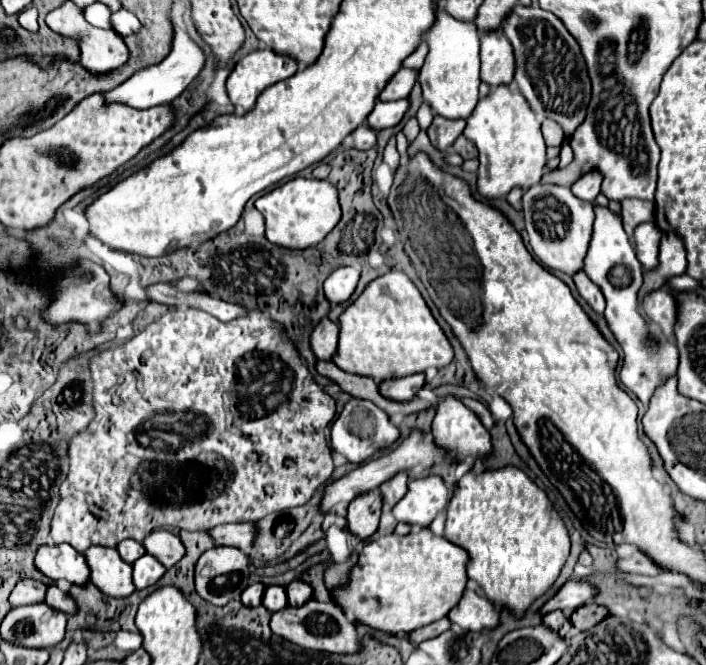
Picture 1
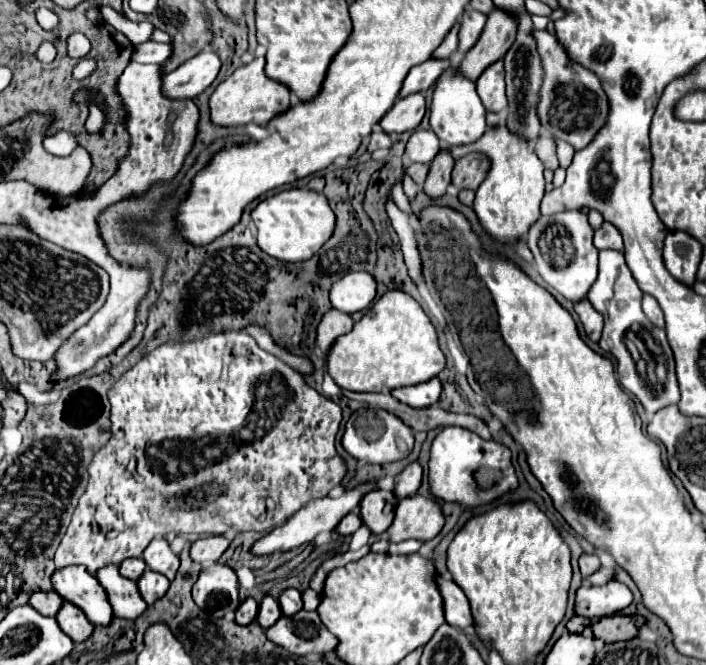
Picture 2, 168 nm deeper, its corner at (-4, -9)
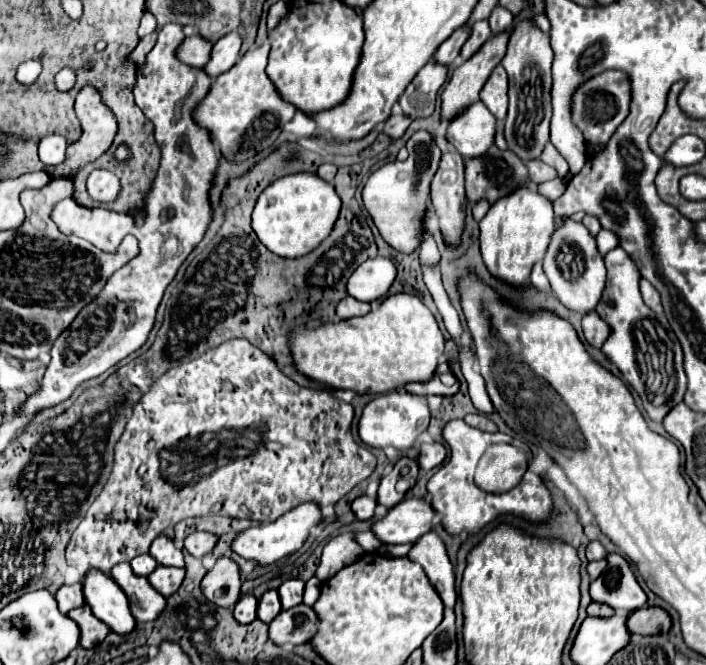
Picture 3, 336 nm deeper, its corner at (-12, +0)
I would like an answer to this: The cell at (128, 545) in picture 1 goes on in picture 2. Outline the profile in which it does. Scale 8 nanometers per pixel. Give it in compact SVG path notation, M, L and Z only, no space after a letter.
M132 557L132 559L126 559L124 563L120 563L120 575L126 579L132 579L132 581L138 581L142 577L144 569L146 569L146 563L138 557Z

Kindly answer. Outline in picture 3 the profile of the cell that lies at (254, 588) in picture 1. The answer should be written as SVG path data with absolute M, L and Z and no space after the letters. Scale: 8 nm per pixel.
M248 594L248 596L242 596L236 604L236 610L234 610L234 618L240 622L240 624L250 624L256 620L256 608L258 608L258 600Z

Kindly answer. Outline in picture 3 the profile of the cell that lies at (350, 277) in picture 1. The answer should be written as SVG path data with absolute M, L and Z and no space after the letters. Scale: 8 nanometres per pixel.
M376 256L372 260L362 262L354 270L354 274L348 278L346 290L352 298L360 302L372 302L388 292L394 278L396 278L396 268L392 260Z

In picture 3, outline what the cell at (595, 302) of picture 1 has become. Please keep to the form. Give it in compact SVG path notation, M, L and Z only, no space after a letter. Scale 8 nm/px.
M592 310L592 314L584 314L582 316L582 330L584 330L584 336L590 344L594 346L602 346L604 340L608 338L610 334L610 326Z

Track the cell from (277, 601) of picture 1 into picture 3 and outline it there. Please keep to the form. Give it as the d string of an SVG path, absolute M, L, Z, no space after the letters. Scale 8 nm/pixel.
M268 590L268 592L258 600L258 618L260 618L262 622L270 624L280 612L282 612L280 596L276 594L276 590Z

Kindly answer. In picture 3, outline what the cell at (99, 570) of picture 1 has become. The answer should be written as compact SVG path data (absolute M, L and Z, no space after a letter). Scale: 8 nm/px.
M116 564L110 572L114 582L124 590L130 602L130 612L138 622L152 622L166 606L166 598L152 588L148 578L136 576L130 564Z

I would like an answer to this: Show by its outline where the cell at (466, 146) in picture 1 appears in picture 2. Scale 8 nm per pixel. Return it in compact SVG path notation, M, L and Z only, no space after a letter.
M468 153L456 161L456 167L452 171L452 185L462 189L476 191L480 183L486 179L490 171L490 159L484 153Z

